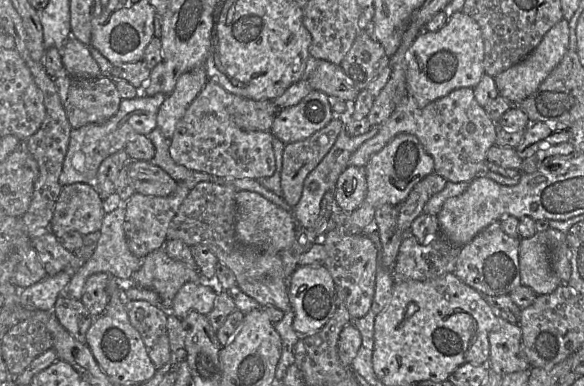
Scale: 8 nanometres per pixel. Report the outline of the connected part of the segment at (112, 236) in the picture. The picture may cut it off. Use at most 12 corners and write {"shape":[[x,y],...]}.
{"shape":[[123,203],[108,204],[92,256],[63,291],[81,300],[105,272],[127,283],[141,266],[124,232]]}

